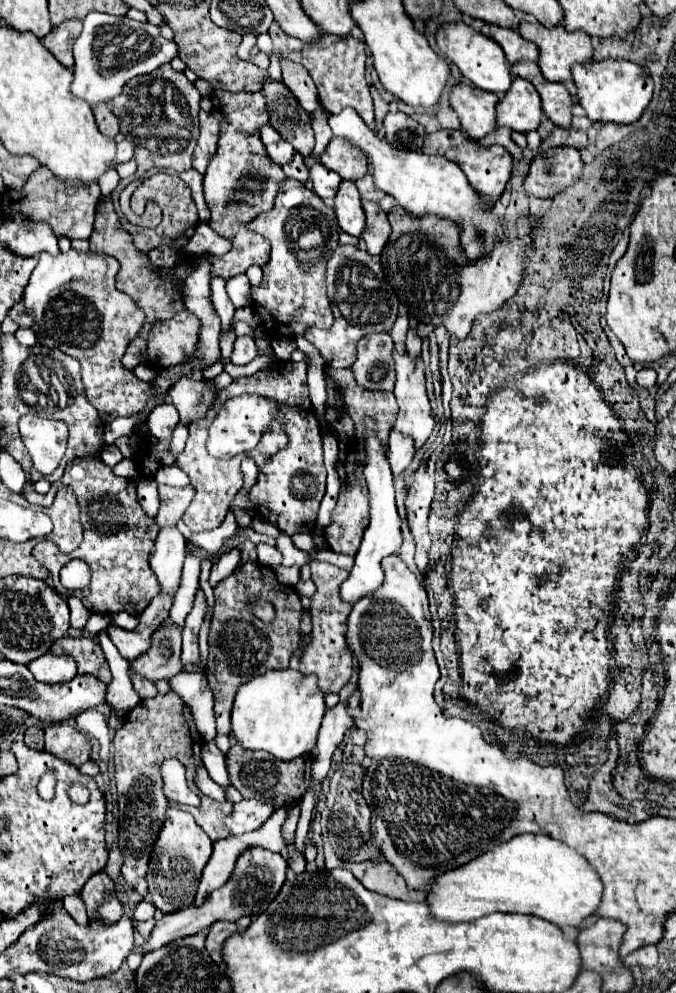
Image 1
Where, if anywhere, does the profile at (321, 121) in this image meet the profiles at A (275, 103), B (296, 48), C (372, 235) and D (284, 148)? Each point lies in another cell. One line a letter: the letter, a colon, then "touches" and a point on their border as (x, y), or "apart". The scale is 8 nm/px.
A: touches (313, 133)
B: touches (325, 109)
C: apart
D: apart

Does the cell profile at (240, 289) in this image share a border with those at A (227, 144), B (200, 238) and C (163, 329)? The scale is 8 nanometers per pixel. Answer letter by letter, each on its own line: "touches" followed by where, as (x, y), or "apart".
A: touches (236, 275)
B: apart
C: apart

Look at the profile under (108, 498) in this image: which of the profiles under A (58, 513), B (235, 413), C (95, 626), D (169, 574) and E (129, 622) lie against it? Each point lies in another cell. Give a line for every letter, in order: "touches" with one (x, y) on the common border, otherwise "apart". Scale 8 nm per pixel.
A: touches (80, 517)
B: apart
C: touches (101, 613)
D: touches (149, 562)
E: touches (126, 611)

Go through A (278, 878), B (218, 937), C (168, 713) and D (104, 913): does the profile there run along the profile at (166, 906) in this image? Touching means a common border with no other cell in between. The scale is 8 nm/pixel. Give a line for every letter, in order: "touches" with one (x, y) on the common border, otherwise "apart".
A: touches (178, 909)
B: apart
C: touches (152, 849)
D: apart

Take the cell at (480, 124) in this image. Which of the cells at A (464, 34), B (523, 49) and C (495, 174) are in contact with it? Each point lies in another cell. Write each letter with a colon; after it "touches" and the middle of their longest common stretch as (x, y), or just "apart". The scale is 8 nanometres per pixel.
A: touches (481, 88)
B: apart
C: touches (468, 136)

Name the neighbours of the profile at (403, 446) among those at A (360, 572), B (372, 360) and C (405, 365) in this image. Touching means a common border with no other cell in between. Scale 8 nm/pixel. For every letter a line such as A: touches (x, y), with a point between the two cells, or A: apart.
A: touches (387, 460)
B: apart
C: touches (405, 436)

